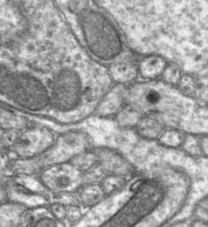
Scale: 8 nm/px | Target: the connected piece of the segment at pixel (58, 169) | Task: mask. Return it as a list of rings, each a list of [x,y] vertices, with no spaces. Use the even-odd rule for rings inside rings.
[[[70,162],[51,165],[38,174],[42,183],[54,192],[79,192],[83,171]]]

